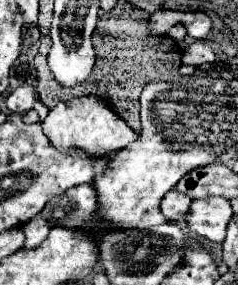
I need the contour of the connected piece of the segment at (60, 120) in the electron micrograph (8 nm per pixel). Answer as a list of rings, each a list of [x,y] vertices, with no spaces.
[[[83,96],[69,102],[59,102],[55,108],[49,110],[47,118],[41,124],[43,132],[57,148],[79,148],[81,152],[85,150],[85,154],[89,156],[105,156],[109,152],[117,152],[137,138],[137,132],[127,126],[127,122],[117,112],[113,112],[105,96]]]

